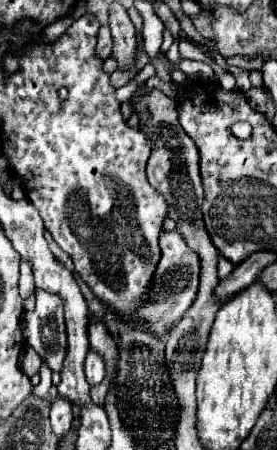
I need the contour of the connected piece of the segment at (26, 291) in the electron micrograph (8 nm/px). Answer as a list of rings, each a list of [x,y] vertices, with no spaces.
[[[20,259],[20,295],[22,299],[26,299],[30,295],[30,291],[34,291],[34,279],[32,279],[32,271],[26,259]]]

